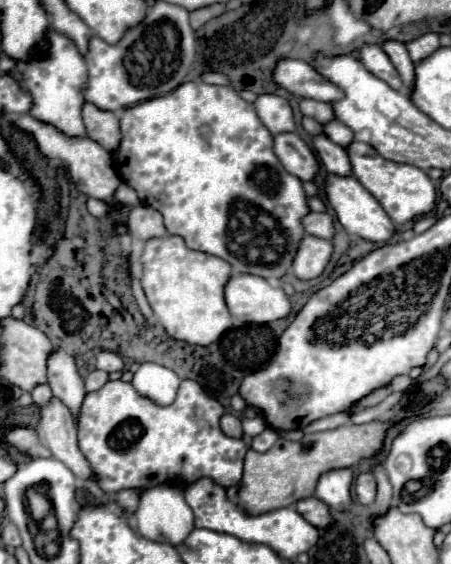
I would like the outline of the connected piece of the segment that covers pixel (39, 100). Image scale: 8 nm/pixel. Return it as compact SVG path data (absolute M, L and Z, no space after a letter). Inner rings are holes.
M49 30L47 40L51 44L47 58L43 60L35 58L23 64L23 70L25 70L23 84L27 86L33 98L29 114L33 118L39 118L41 122L55 126L57 130L63 130L63 134L67 136L87 136L83 118L81 118L81 108L85 104L83 82L87 82L87 66L83 62L83 56L67 36L61 36L55 30Z

